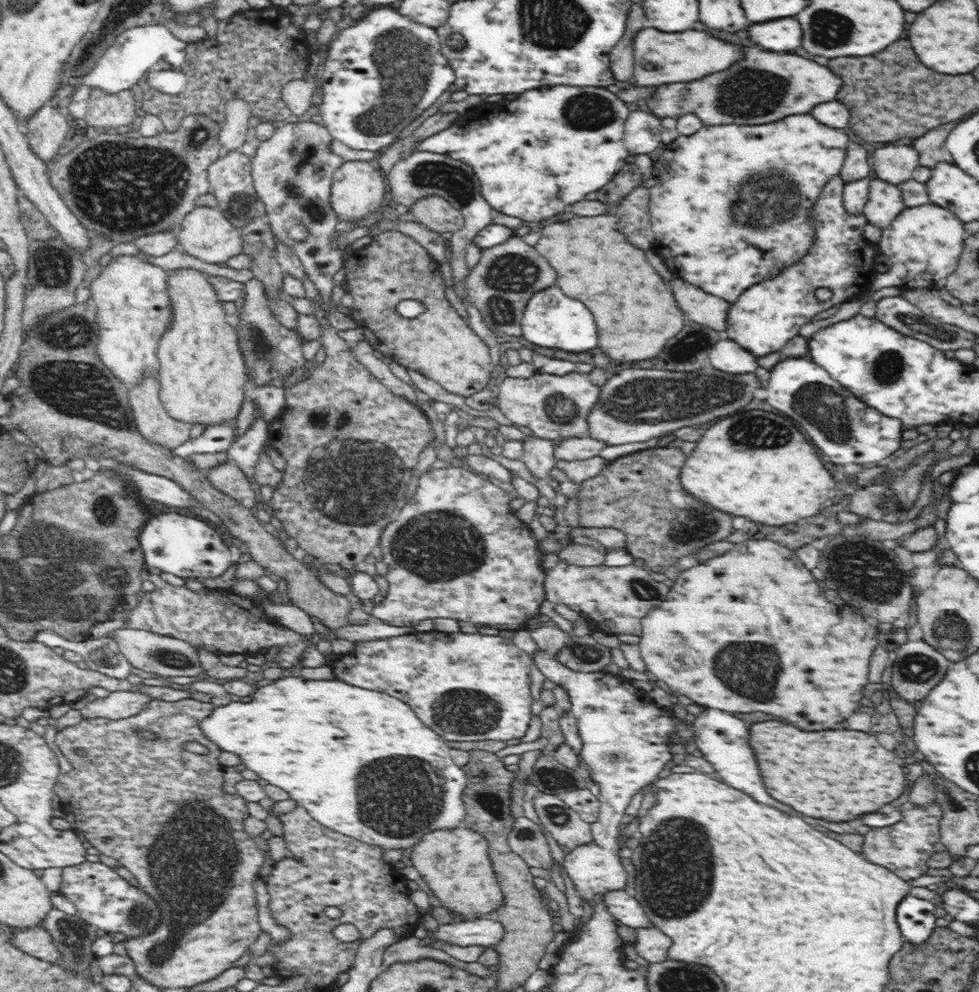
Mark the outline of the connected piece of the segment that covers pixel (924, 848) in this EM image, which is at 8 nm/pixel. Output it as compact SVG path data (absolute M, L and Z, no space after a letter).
M937 802L919 805L920 808L902 810L900 824L892 824L890 828L878 828L864 834L862 851L864 859L874 864L884 865L900 879L908 882L920 878L924 873L927 860L934 854L934 844L939 841L939 818L941 808Z

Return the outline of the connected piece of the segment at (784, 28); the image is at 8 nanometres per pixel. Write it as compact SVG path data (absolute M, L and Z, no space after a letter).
M776 20L776 24L764 24L764 28L750 28L750 38L772 52L792 52L800 48L802 28L796 20Z

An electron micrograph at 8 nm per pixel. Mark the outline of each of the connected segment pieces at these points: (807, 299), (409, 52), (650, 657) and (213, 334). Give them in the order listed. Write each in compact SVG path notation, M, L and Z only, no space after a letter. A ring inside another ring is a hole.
M839 174L833 176L812 205L812 222L816 234L807 253L795 263L780 268L774 278L768 276L750 286L729 306L726 338L736 341L756 358L780 351L788 340L798 335L800 326L812 322L818 312L828 310L835 304L842 304L843 301L855 300L859 294L870 290L877 272L874 272L876 252L872 252L870 242L866 250L864 240L864 226L868 224L868 219L863 213L848 212L844 207L844 185ZM818 288L832 290L834 302L826 302L820 295L814 296ZM820 297L822 301L818 302Z
M396 5L366 11L354 26L333 39L319 74L319 114L327 131L354 150L380 152L390 146L412 120L455 84L435 29L401 16Z
M746 540L746 542L743 542L742 544L735 544L734 548L724 554L724 556L717 556L716 558L712 558L705 562L700 562L700 564L695 567L682 570L676 580L671 582L668 596L665 597L665 600L662 601L655 610L648 612L648 614L641 620L641 627L642 634L640 636L640 642L638 642L641 658L646 664L648 672L653 674L658 682L666 684L666 686L672 690L674 695L682 694L682 696L688 696L692 702L695 702L695 704L698 704L699 706L724 710L724 712L744 712L744 714L746 714L746 712L764 712L764 714L770 714L770 716L774 716L774 718L778 718L778 720L784 720L784 722L816 722L816 724L794 724L794 726L798 726L800 730L806 730L806 732L818 732L818 730L840 730L840 728L842 728L840 724L842 724L846 718L850 718L852 712L856 712L856 710L860 708L862 690L864 690L864 686L868 686L869 683L869 660L872 651L880 646L878 644L878 631L876 628L868 624L868 622L858 616L858 614L852 612L848 604L838 607L828 601L824 589L818 585L817 580L812 573L810 573L810 570L804 567L804 564L798 559L796 552L770 540Z
M180 268L165 278L167 282L168 307L171 307L172 324L164 328L156 354L158 367L157 380L160 386L160 401L166 413L179 422L191 424L202 423L205 428L218 426L222 422L233 422L241 410L245 400L244 392L249 378L247 364L243 352L240 351L239 336L236 328L228 324L228 316L224 312L222 302L216 296L212 282L204 278L206 274L194 268Z

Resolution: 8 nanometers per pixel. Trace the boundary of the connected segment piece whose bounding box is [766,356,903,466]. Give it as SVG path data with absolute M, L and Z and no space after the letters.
M807 356L785 358L770 371L768 408L776 408L780 416L790 416L800 432L808 436L822 454L836 466L844 464L878 464L895 454L902 442L902 424L860 402L852 392L832 380L828 372L816 366Z

